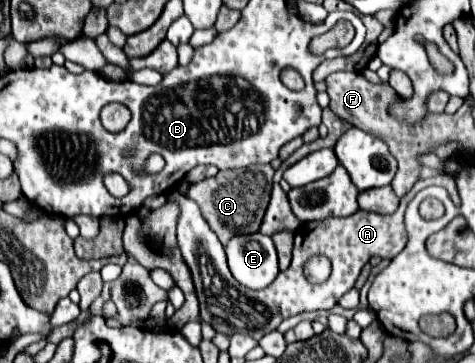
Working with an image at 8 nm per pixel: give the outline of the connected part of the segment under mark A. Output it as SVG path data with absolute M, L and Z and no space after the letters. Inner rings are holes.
M439 174L435 178L419 180L411 188L411 192L407 192L407 196L401 198L397 212L393 212L389 216L357 210L353 216L347 216L347 218L327 218L323 222L309 222L309 224L299 226L295 230L295 248L293 248L293 260L291 260L289 268L279 272L277 278L265 290L257 290L257 292L243 288L231 276L231 272L227 268L227 258L223 252L223 244L217 240L215 232L209 228L209 224L201 216L199 206L191 198L179 194L177 190L167 192L167 200L175 202L179 206L177 242L179 242L181 256L193 276L193 284L195 284L197 298L201 304L201 320L211 324L215 332L221 332L225 336L233 336L237 332L247 332L249 336L259 340L267 332L277 330L277 326L289 316L295 316L301 312L313 312L313 310L331 310L339 302L339 298L355 286L355 280L357 280L361 268L369 262L371 256L381 256L381 258L391 260L405 248L407 232L405 232L405 224L403 224L403 214L405 214L407 202L421 188L431 186L431 184L447 188L447 192L455 194L459 200L455 178ZM317 254L327 256L333 264L331 276L319 286L309 284L303 276L305 260L311 256L317 256Z

